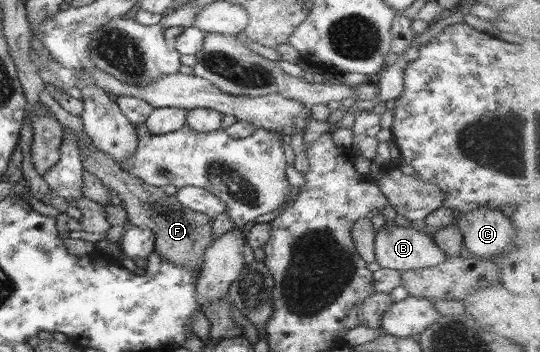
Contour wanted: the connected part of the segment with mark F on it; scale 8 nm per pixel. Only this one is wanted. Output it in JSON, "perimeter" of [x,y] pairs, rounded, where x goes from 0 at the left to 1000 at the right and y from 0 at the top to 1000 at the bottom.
{"perimeter":[[[148,406],[144,415],[156,483],[180,497],[202,543],[217,548],[231,585],[241,639],[280,653],[287,665],[285,713],[326,756],[361,767],[369,790],[376,716],[389,699],[389,682],[396,676],[391,662],[394,616],[387,619],[380,608],[341,591],[328,577],[322,557],[311,557],[300,534],[270,523],[250,497],[230,486],[200,438],[180,418],[172,412],[161,418]]]}

